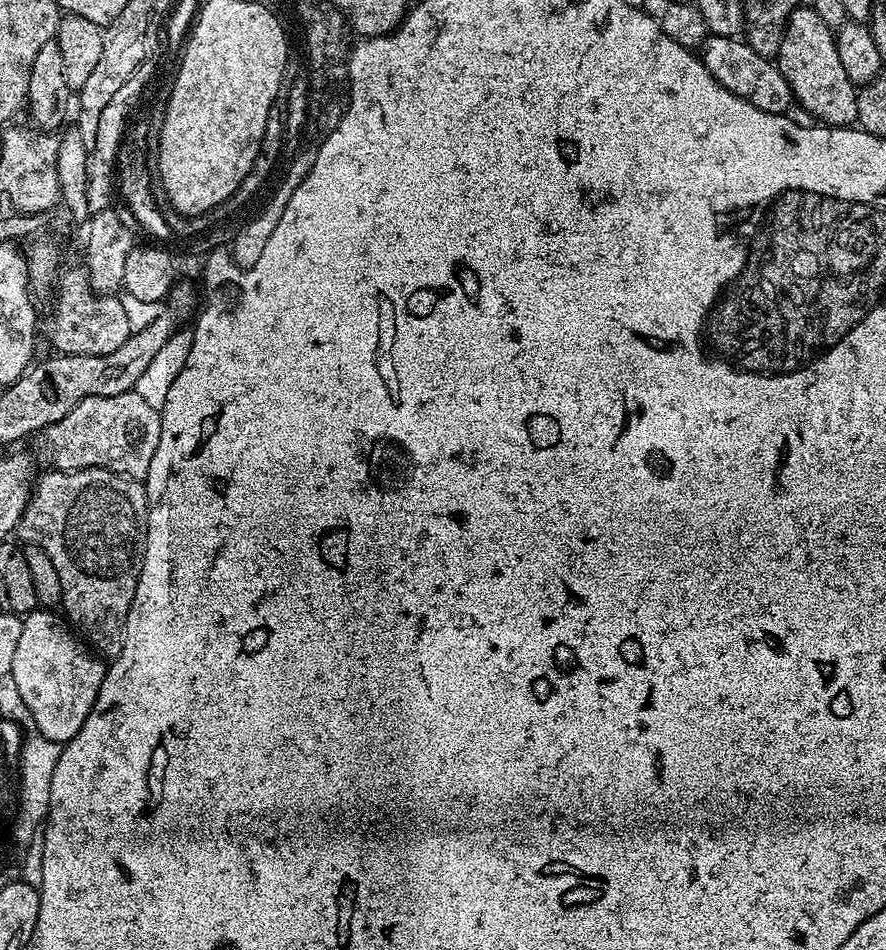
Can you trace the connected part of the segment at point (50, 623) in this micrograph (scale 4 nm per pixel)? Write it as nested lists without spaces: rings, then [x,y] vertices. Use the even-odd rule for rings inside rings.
[[[33,610],[23,617],[22,638],[14,653],[11,676],[38,732],[63,746],[82,730],[82,722],[86,722],[86,714],[90,714],[98,698],[106,664],[81,643],[77,633],[59,615],[56,617],[52,612],[55,611]]]

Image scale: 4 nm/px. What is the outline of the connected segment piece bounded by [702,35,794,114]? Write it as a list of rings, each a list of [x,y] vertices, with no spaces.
[[[709,35],[702,45],[702,59],[706,70],[714,74],[719,84],[726,86],[730,94],[738,94],[742,99],[749,100],[758,106],[758,110],[784,114],[789,111],[788,107],[793,107],[792,87],[786,82],[779,67],[771,59],[756,53],[743,39]]]

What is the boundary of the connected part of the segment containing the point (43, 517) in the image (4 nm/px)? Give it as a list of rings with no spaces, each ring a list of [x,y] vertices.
[[[83,468],[77,472],[48,470],[41,480],[39,477],[35,481],[18,532],[50,554],[50,562],[54,562],[54,570],[58,570],[62,584],[59,607],[64,608],[67,623],[79,633],[83,643],[95,649],[101,657],[114,658],[122,650],[126,618],[132,609],[140,567],[144,561],[148,494],[143,483],[105,468]]]

